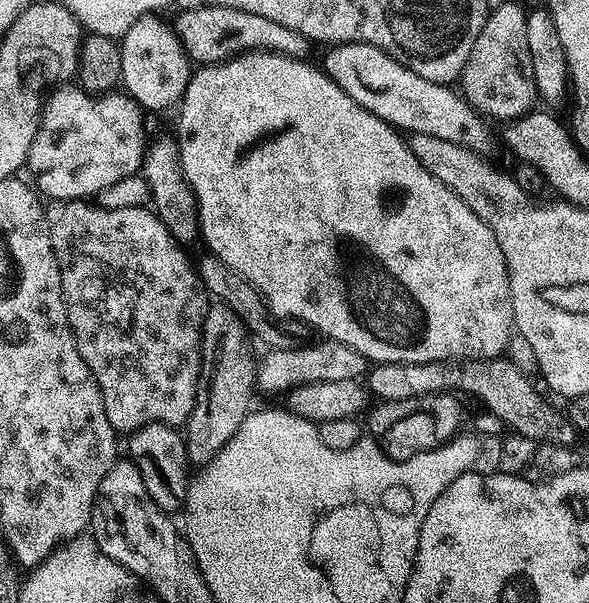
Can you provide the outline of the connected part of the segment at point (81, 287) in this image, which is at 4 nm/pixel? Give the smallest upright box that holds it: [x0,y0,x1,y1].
[50,200,208,432]

